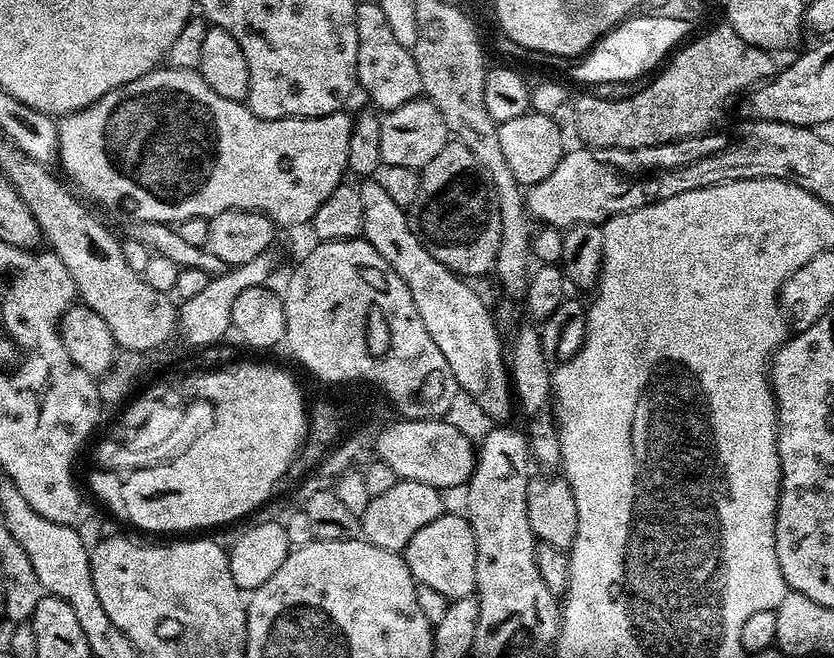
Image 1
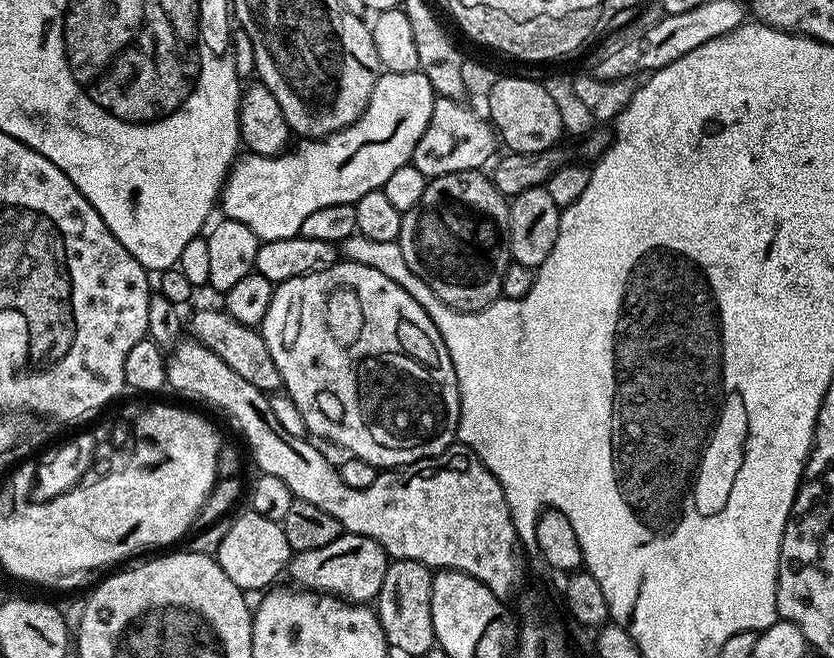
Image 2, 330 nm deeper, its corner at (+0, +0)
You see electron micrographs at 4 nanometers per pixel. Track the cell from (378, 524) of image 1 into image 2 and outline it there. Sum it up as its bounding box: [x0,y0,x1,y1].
[290,532,389,602]

